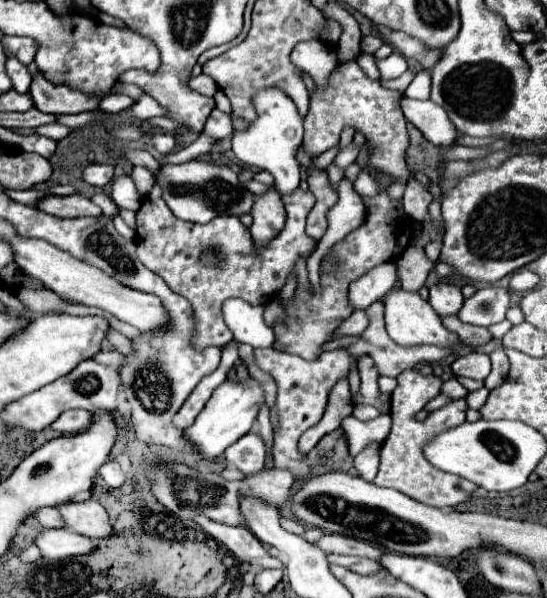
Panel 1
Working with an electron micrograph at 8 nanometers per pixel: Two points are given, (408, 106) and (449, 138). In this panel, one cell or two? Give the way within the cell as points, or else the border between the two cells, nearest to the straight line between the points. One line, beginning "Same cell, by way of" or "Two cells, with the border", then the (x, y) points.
Same cell, by way of (434, 114)

